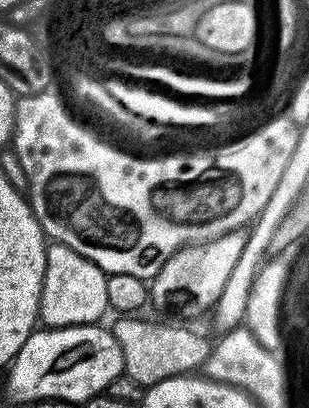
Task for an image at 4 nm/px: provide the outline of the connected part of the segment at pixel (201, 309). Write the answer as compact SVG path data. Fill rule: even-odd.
M243 230L231 231L229 235L219 235L204 243L195 243L178 250L166 261L149 284L149 298L152 305L170 309L184 317L196 317L215 306L233 272L245 243Z

